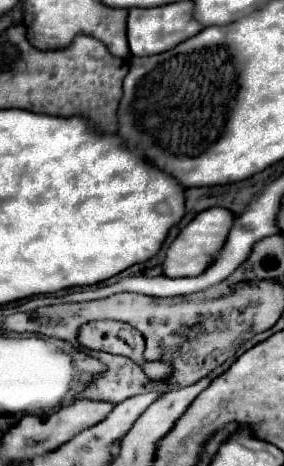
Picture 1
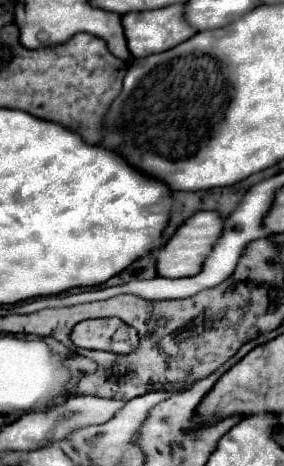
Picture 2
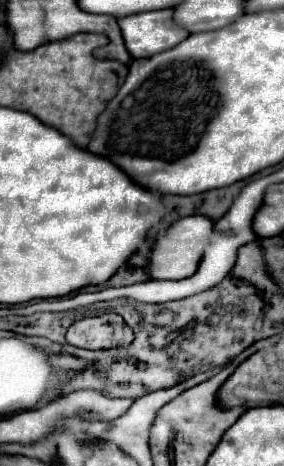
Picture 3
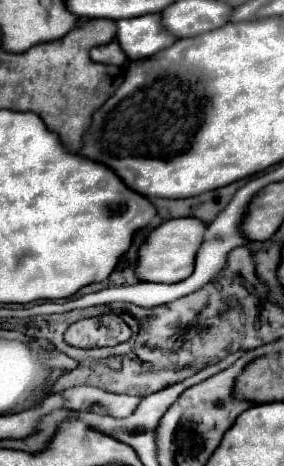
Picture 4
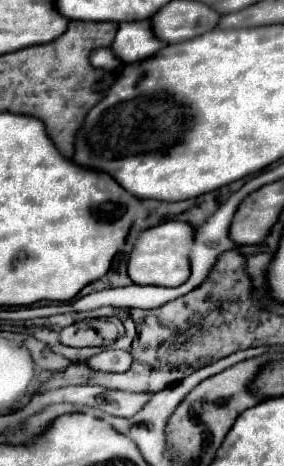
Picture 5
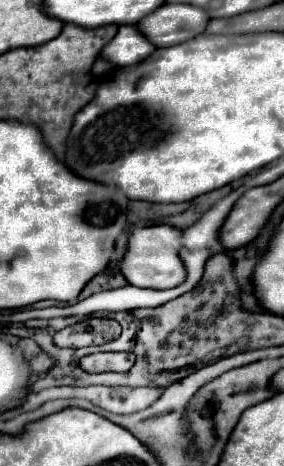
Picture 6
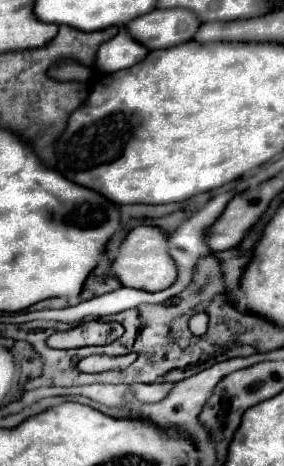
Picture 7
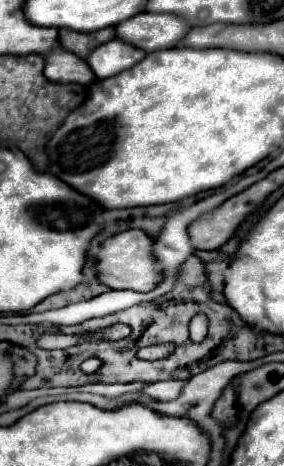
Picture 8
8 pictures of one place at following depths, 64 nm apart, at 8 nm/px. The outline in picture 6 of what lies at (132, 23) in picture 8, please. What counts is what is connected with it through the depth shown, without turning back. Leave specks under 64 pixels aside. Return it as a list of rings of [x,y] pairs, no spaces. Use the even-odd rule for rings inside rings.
[[[164,4],[140,20],[138,28],[152,44],[162,48],[196,38],[204,32],[208,22],[210,16],[202,8],[192,8],[192,4]]]

